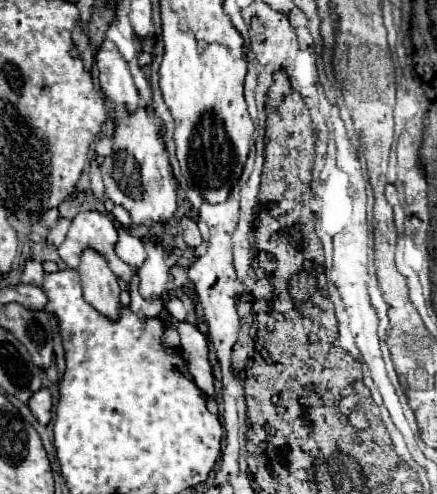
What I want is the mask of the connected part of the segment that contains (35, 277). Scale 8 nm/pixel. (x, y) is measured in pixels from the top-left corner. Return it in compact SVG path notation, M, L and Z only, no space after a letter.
M27 261L27 263L23 265L23 273L21 273L21 281L19 281L19 283L41 287L43 275L45 275L45 271L43 271L43 267L41 267L39 261Z

